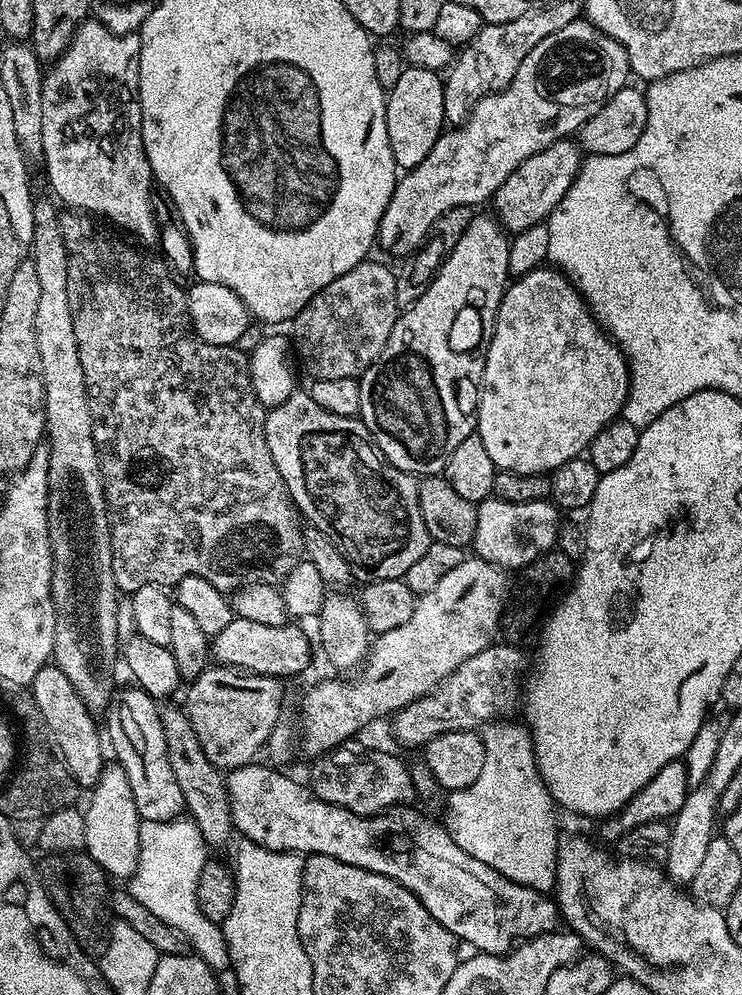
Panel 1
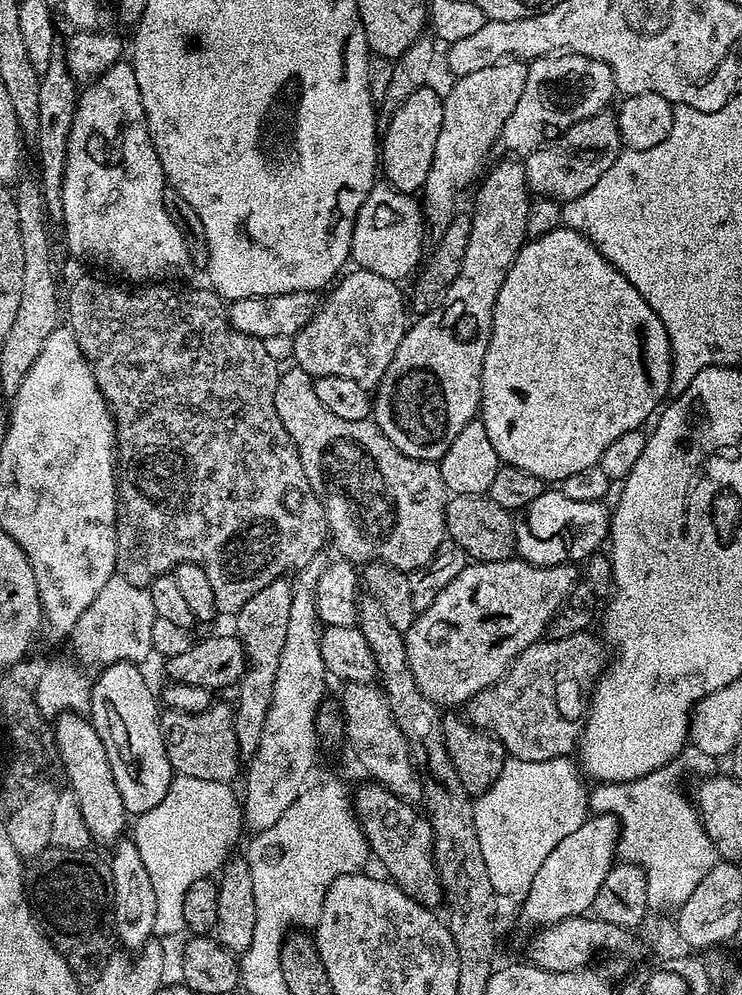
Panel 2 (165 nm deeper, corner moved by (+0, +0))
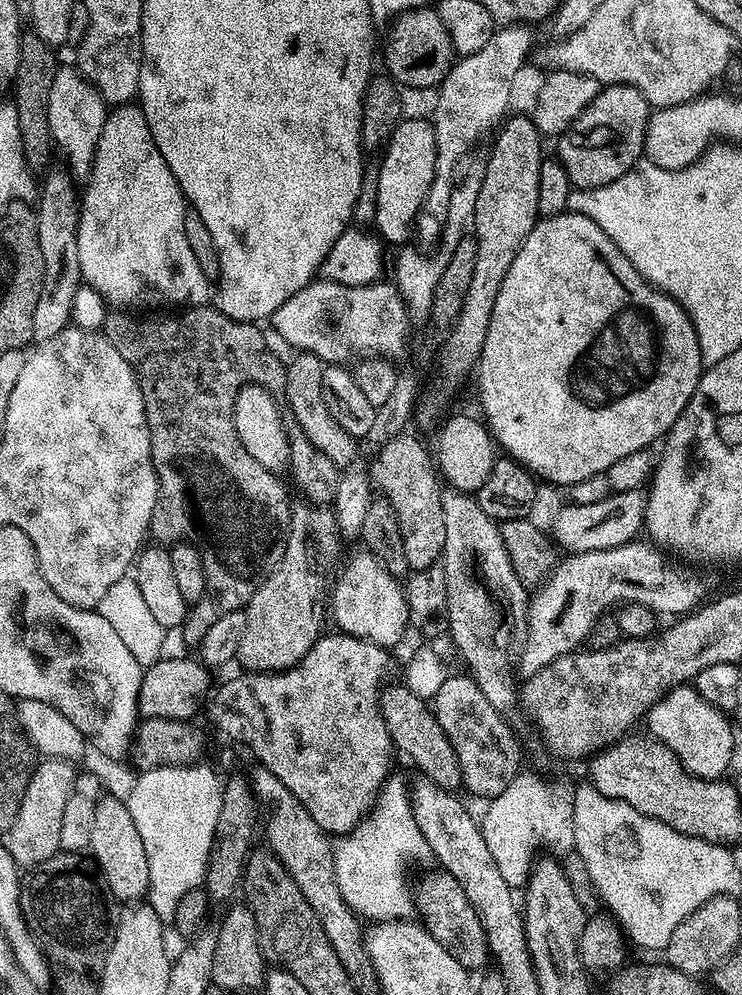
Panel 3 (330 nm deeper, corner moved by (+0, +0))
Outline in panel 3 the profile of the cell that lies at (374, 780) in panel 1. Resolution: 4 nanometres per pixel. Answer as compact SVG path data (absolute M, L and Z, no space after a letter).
M440 870L437 873L437 876L422 877L420 885L414 888L414 908L418 916L420 912L422 926L441 944L446 954L453 956L462 967L469 970L483 969L483 964L489 963L490 953L482 922L457 880L449 872Z

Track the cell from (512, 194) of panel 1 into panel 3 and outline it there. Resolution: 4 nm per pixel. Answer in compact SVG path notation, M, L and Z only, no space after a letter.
M610 84L586 106L586 110L555 141L555 159L566 170L573 189L597 188L622 178L636 167L644 156L644 139L650 115L650 105L634 86Z

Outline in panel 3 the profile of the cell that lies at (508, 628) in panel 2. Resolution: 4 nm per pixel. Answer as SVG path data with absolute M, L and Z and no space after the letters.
M633 542L631 544L623 544L617 548L611 548L610 550L590 550L589 552L574 552L565 555L563 559L557 563L556 567L548 573L548 579L544 581L542 587L539 590L531 593L528 601L528 634L524 638L524 648L520 652L520 659L518 661L518 672L521 677L527 678L532 676L538 670L542 670L546 666L550 666L550 662L554 662L554 658L564 656L568 652L575 652L581 647L580 644L589 635L593 635L594 629L597 624L601 623L602 617L600 616L603 612L611 613L613 610L620 608L623 604L638 603L642 606L652 609L656 614L662 614L665 612L666 615L672 616L668 618L680 618L685 614L700 607L702 601L705 599L704 596L704 580L695 572L697 569L692 566L684 566L688 568L679 568L676 564L671 564L670 561L664 557L665 553L661 549L657 548L655 544L651 542Z

